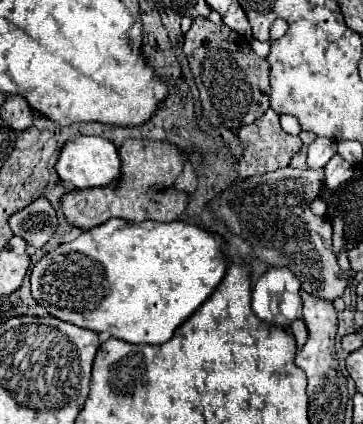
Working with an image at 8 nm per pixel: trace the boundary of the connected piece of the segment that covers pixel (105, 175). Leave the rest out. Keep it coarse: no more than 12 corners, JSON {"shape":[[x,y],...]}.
{"shape":[[82,136],[64,144],[56,172],[76,190],[122,176],[112,142]]}

